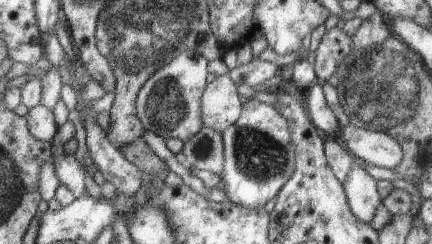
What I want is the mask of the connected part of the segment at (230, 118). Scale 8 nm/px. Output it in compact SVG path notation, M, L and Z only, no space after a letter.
M227 74L206 85L201 98L204 127L223 133L240 118L243 104L236 86Z

